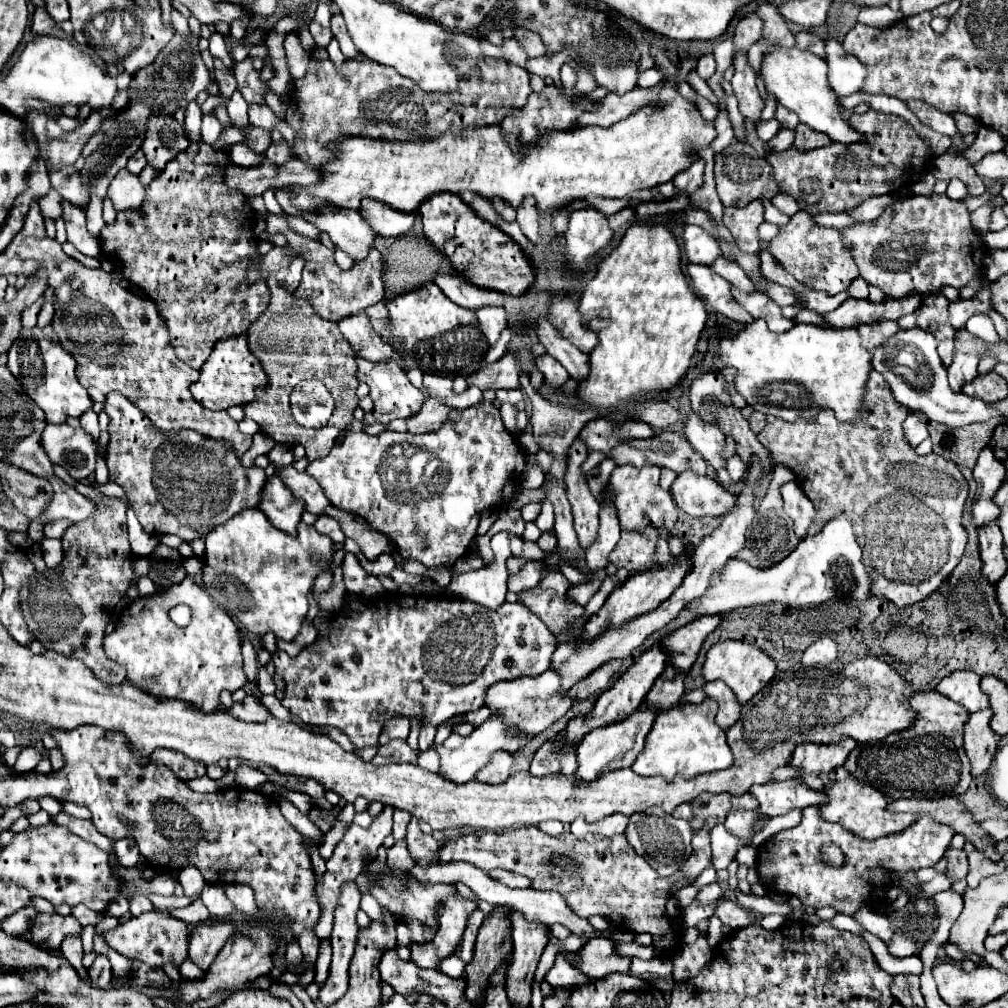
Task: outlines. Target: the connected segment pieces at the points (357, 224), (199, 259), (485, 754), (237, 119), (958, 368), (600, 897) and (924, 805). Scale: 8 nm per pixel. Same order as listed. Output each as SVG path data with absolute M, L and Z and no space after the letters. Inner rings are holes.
M323 209L321 213L299 213L307 221L319 227L319 231L327 231L331 241L345 251L351 261L363 261L369 255L369 249L375 243L377 233L359 217L357 211L351 209Z
M181 153L181 157L169 161L169 165L155 175L139 209L117 213L117 221L113 225L105 225L101 231L101 249L105 259L131 285L149 293L149 299L155 301L159 315L169 329L173 347L185 349L177 351L177 357L197 371L209 359L217 341L247 333L249 325L257 321L269 305L269 287L263 281L251 287L245 287L243 283L250 261L259 256L255 249L257 241L251 241L253 209L249 199L239 191L229 189L223 175L213 171L213 165L197 165L197 153Z
M491 715L483 725L479 725L469 737L461 737L457 733L451 733L449 739L441 745L433 745L433 749L439 753L441 757L441 765L439 765L439 775L445 777L447 781L453 781L453 783L467 783L467 781L473 781L475 779L475 773L491 761L493 753L495 751L507 751L507 753L517 753L521 751L529 737L525 733L521 733L521 737L509 737L507 733L509 725L505 725L501 721L499 715Z
M239 91L233 93L229 105L227 105L227 111L229 111L229 117L231 117L231 123L237 125L237 127L245 127L249 125L249 119L247 119L247 101L241 97Z
M955 351L953 363L947 367L947 375L949 375L949 387L953 389L953 393L961 393L961 385L965 385L965 381L971 381L973 377L977 377L977 355L963 355Z
M707 825L693 835L693 849L695 853L691 853L691 857L685 861L685 865L681 867L681 871L673 877L659 877L657 871L643 859L639 857L631 847L629 847L629 853L611 853L611 837L599 837L599 835L593 835L591 841L587 843L581 843L577 849L581 849L581 857L573 861L573 855L569 859L569 847L573 847L573 839L569 839L569 843L565 843L565 853L563 855L557 855L557 837L551 837L543 831L539 831L537 827L521 827L521 829L511 829L511 831L501 831L501 833L493 833L493 831L477 831L477 833L471 833L471 835L463 835L455 841L449 841L445 843L441 849L439 849L439 857L441 861L449 863L449 861L467 861L467 863L473 863L477 865L479 869L483 871L491 871L491 869L507 869L507 871L513 871L513 873L519 873L519 875L525 875L533 881L533 889L539 889L539 891L559 891L567 903L573 907L573 911L579 915L579 917L591 917L591 915L601 915L605 917L607 921L615 923L615 927L619 929L627 929L631 933L651 933L655 937L655 947L663 953L671 953L671 947L677 943L677 935L679 935L679 925L681 925L681 909L677 907L677 901L675 901L675 895L671 893L671 885L679 879L679 877L689 877L689 879L695 879L705 867L711 865L711 843L709 843L709 829ZM583 851L587 855L587 851L591 851L591 857L585 859L583 857Z
M945 795L945 797L932 800L899 799L899 801L893 801L887 809L893 813L899 813L899 811L907 811L907 813L915 813L915 815L927 813L935 821L953 827L957 833L963 833L965 839L973 841L993 861L1001 861L1001 855L995 851L997 843L993 839L989 839L989 835L977 825L973 815L965 809L963 803L959 803L957 796Z

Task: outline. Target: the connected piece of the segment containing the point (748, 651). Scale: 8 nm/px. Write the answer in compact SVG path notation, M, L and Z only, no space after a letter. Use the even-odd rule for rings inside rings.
M721 641L713 645L703 665L705 681L717 681L717 679L725 681L727 687L737 695L737 701L741 705L745 705L755 693L759 693L773 679L775 671L777 671L777 663L767 653L743 641Z

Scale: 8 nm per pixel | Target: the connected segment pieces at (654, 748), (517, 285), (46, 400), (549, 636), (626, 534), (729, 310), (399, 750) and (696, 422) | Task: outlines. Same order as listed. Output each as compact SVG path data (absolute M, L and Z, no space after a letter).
M705 699L699 705L677 705L669 711L661 711L647 735L645 749L637 755L631 769L645 777L661 775L667 781L673 781L675 775L697 777L731 767L733 753L725 741L725 731L715 723L715 715L717 703L713 699Z
M439 193L421 205L419 215L423 219L425 237L437 245L441 253L449 255L455 271L471 283L515 297L525 295L533 285L535 267L523 249L507 233L477 217L477 213L463 203L461 197L453 197L453 193Z
M51 325L41 329L41 335L35 339L17 339L11 345L7 357L7 367L17 377L17 381L21 381L25 393L29 393L29 397L45 411L47 423L65 423L67 417L81 417L87 409L93 407L87 389L79 385L79 379L75 375L77 361L73 361L71 353L65 353L65 349L61 349L61 341L57 341Z
M395 593L385 595L385 599L365 601L359 609L345 603L343 611L331 617L327 635L319 637L293 658L284 651L277 651L273 663L287 683L283 705L293 715L301 717L307 725L341 729L355 747L377 747L387 719L397 715L417 717L437 727L453 715L477 711L483 707L483 697L493 683L537 677L549 669L555 647L555 635L519 601L489 609L457 597Z
M645 529L645 533L633 533L633 531L621 531L621 541L611 551L611 563L615 567L625 567L631 573L653 569L653 551L657 543L659 531L657 529Z
M689 265L689 277L693 283L693 291L697 293L697 297L701 297L707 305L711 305L715 311L719 311L721 315L725 315L731 321L737 323L753 323L755 319L733 299L731 293L731 283L725 281L723 277L719 277L713 269L705 267L705 265Z
M389 741L377 749L373 757L373 765L389 765L389 763L415 763L417 751L407 745L407 741Z
M691 411L685 419L685 439L715 469L725 467L725 459L721 459L725 435L721 433L721 429L717 429L717 425L705 423L697 413Z

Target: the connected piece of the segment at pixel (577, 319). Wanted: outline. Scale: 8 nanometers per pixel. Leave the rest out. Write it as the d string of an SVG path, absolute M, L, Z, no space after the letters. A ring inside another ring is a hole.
M553 299L547 317L549 321L553 321L553 325L557 325L557 329L561 329L561 337L569 339L571 345L577 345L577 349L581 349L583 353L591 353L597 347L597 335L587 329L587 325L593 317L605 319L609 313L601 309L601 313L581 315L577 307L579 305L573 299Z

